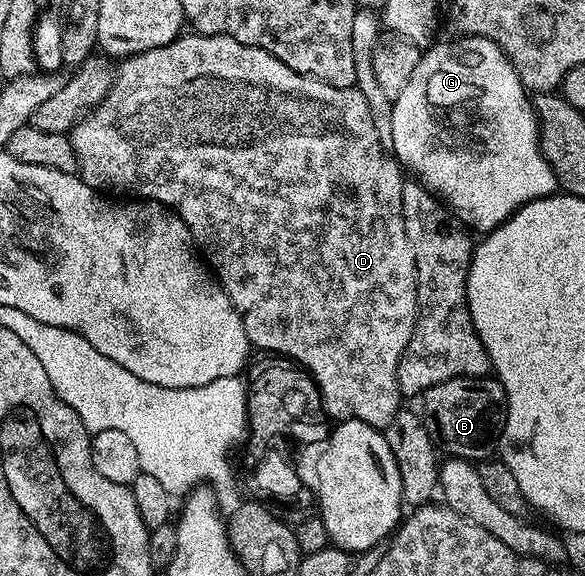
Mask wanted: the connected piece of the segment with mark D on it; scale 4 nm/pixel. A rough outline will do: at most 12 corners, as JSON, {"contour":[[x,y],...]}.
{"contour":[[233,37],[124,58],[92,189],[181,216],[254,350],[389,425],[417,322],[367,99]]}

